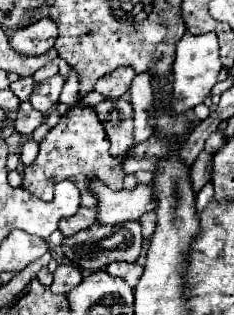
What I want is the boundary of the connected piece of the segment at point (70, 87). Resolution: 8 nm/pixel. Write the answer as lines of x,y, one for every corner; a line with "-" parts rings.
69,68
69,76
67,76
67,80
65,80
65,88
63,88
63,92
61,92
61,102
63,104
67,104
67,106
75,106
75,102
77,102
77,96
79,96
79,82
77,82
77,72
73,70
73,68

